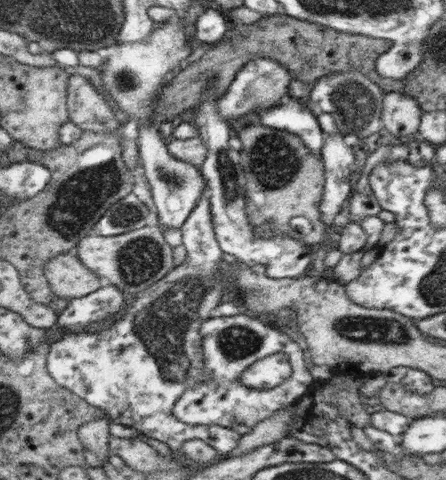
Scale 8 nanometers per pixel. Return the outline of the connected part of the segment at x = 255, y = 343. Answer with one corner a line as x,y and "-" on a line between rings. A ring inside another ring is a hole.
216,314
202,322
200,336
202,336
202,354
205,358
204,372
208,372
210,377
187,389
176,401
173,414
184,423
195,427
210,424
221,425
244,435
262,419
292,405
306,393
312,383
316,382
310,374
310,368
304,361
304,353
298,343
270,326
265,318
250,318
250,314
234,316
-
276,352
284,352
292,367
292,373
286,383
276,385
270,390
262,390
256,387
246,387
244,383
238,381
246,368

